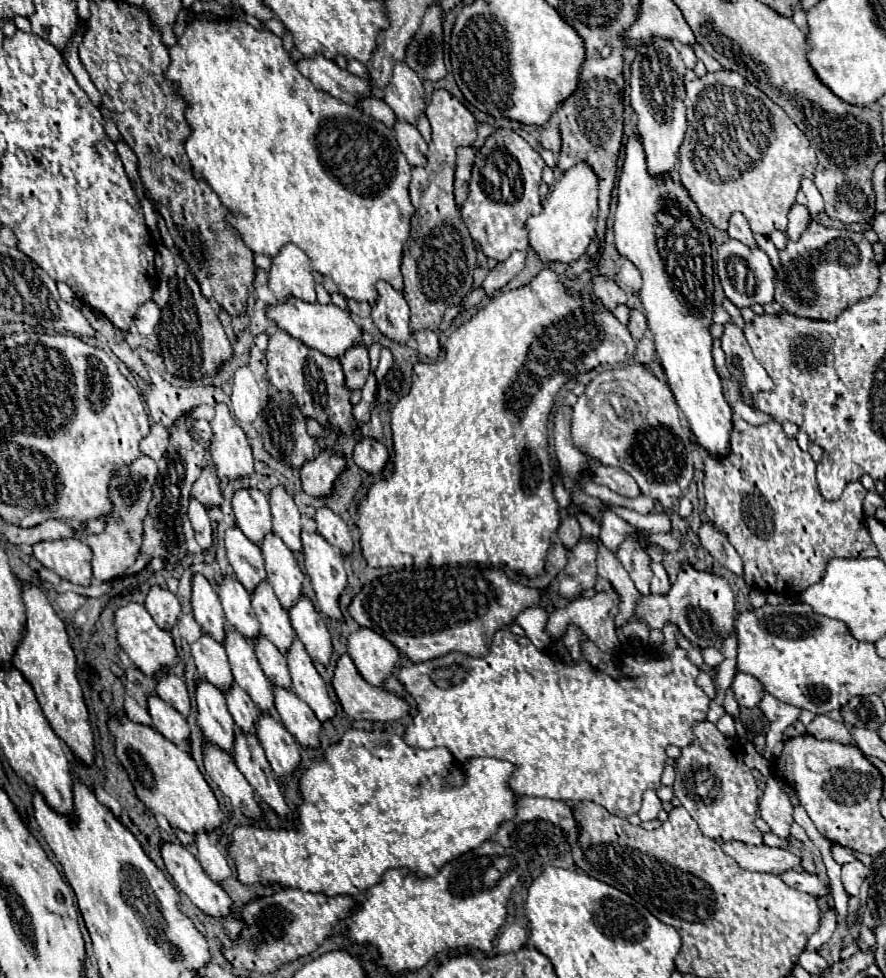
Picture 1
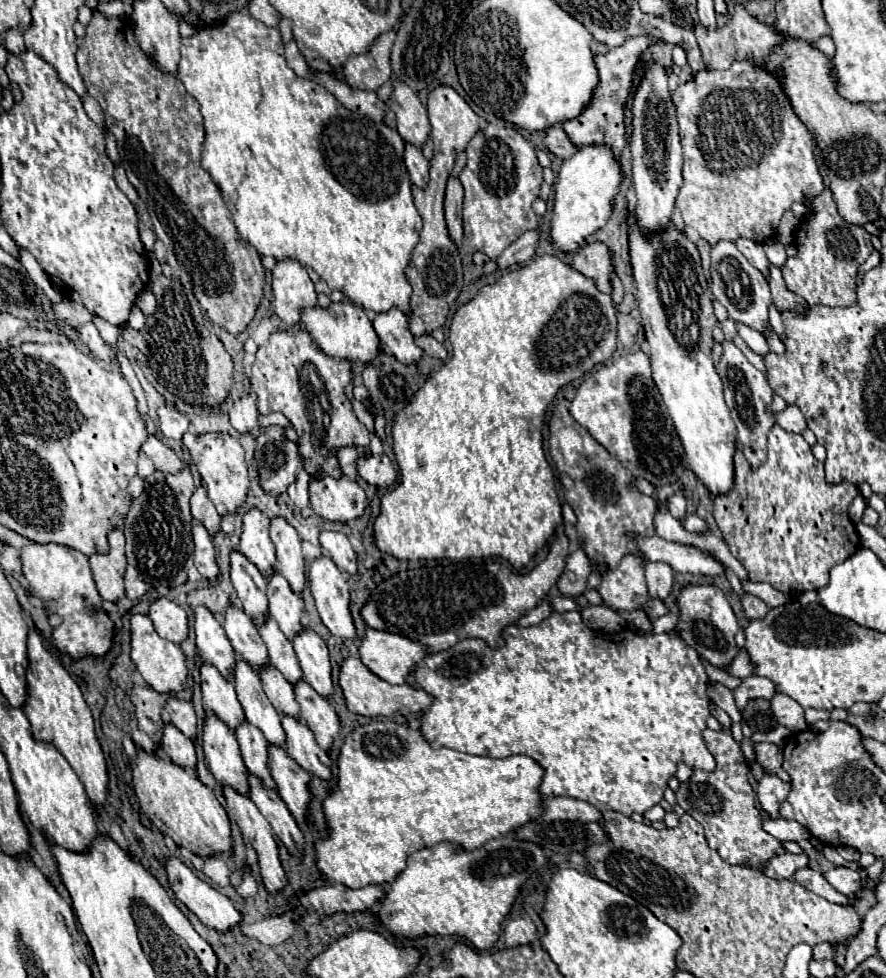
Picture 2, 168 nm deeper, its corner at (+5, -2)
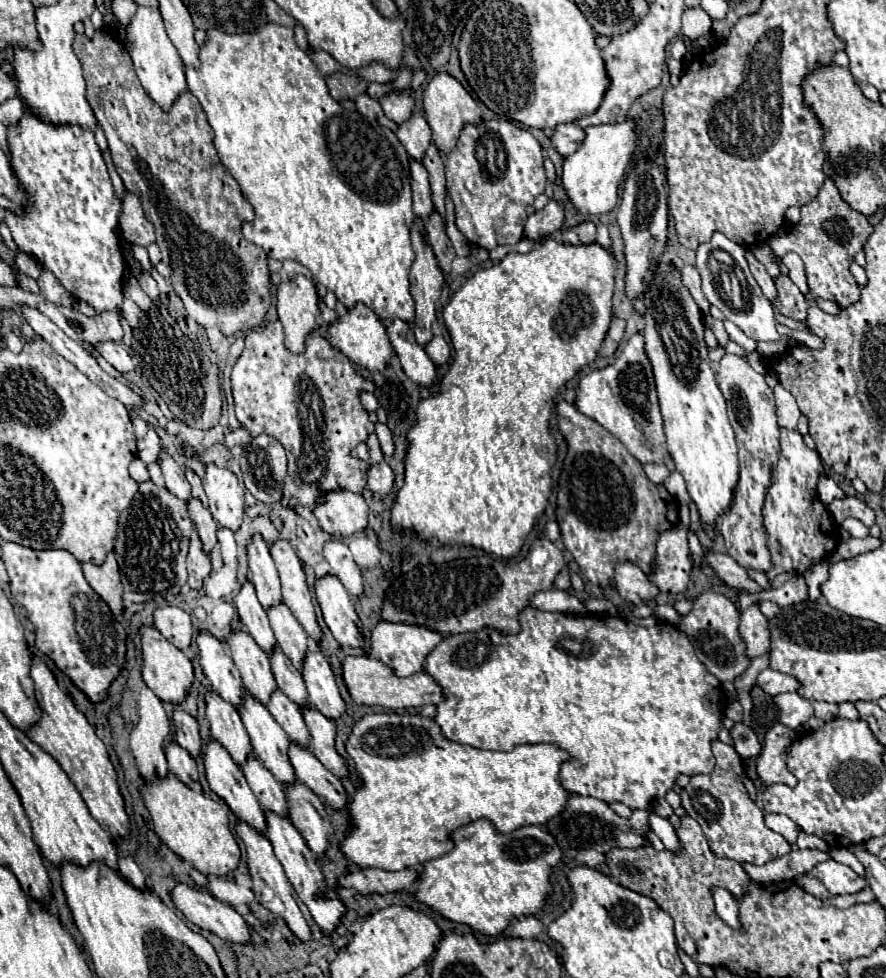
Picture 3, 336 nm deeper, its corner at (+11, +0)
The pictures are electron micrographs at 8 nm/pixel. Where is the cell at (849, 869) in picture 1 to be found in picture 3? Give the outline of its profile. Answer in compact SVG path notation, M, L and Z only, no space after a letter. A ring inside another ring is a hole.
M826 860L808 872L810 876L818 878L830 894L854 894L866 886L866 880L856 876L850 866L844 866L836 860Z

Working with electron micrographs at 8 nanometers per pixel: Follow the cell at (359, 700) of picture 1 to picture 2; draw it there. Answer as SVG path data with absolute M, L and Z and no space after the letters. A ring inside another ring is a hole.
M346 658L342 662L340 686L344 690L348 710L352 710L356 714L362 714L362 716L370 716L370 718L408 716L408 714L414 714L414 712L428 710L430 704L434 702L434 698L430 698L430 694L426 694L422 688L414 688L410 684L394 686L394 684L384 682L376 674L370 674L370 670L366 670L366 666L362 666L360 658Z

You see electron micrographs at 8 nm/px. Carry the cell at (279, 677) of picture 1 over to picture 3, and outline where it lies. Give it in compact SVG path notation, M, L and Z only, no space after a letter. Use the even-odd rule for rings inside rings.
M276 690L276 692L272 692L266 708L274 716L274 720L284 728L284 732L288 734L288 738L292 742L296 742L300 746L308 746L310 732L302 720L298 704L288 700L288 696L284 696L284 692Z

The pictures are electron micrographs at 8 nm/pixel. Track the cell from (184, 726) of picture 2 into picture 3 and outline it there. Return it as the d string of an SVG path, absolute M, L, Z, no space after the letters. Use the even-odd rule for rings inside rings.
M174 708L172 712L172 724L174 724L174 740L186 748L194 758L200 754L200 746L202 746L202 738L198 734L198 722L194 716L190 716L188 712Z

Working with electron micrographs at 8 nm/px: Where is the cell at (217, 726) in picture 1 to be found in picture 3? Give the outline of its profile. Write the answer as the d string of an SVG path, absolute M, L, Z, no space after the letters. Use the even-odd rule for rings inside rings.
M210 738L206 744L204 770L210 788L230 806L230 810L240 820L252 824L258 832L264 832L266 818L256 796L252 796L244 774L240 772L228 750L214 738Z

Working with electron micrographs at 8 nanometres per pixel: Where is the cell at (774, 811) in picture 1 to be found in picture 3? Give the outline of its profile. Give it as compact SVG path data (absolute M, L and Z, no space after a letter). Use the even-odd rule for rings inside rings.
M776 724L766 732L764 748L758 758L758 778L764 788L774 784L796 784L796 778L786 768L788 748L792 746L794 736L796 734L790 728L784 728L784 724Z

